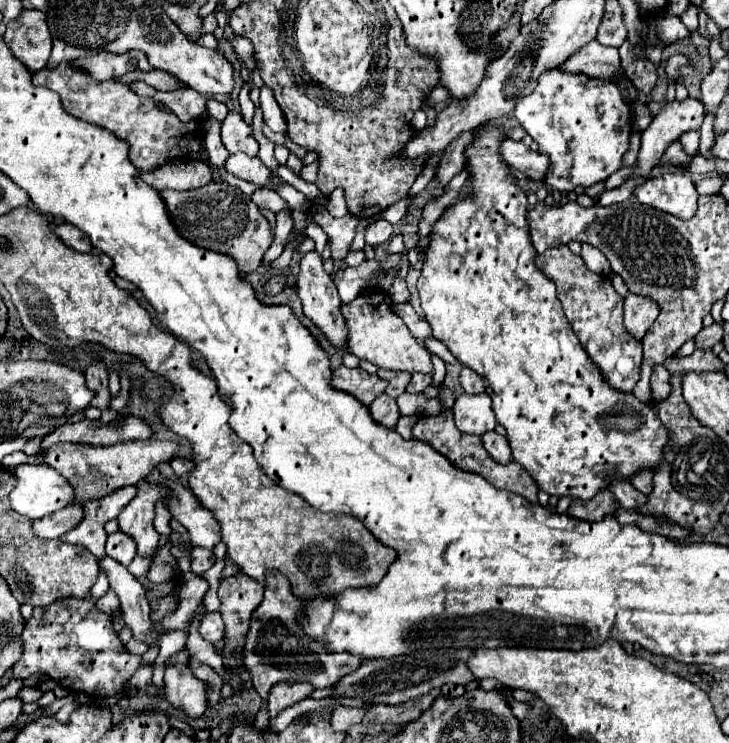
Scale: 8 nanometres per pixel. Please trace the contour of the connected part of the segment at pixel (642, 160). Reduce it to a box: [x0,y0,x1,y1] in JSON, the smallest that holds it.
[631,97,705,177]

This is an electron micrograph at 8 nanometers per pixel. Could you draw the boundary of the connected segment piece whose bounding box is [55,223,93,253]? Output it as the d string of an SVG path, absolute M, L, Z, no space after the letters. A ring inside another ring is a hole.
M61 223L61 225L57 225L55 227L55 233L57 233L57 237L67 245L67 247L71 247L71 249L75 249L75 251L81 251L81 253L89 253L93 247L91 247L91 243L89 243L89 239L87 239L87 243L85 243L85 233L83 231L79 231L75 225L71 225L71 223Z

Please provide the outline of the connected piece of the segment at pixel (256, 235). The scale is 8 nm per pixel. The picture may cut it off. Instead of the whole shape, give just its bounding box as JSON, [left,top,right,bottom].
[161,183,273,273]

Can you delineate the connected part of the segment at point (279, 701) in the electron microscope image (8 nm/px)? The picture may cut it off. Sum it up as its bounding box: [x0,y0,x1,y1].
[267,683,313,717]

